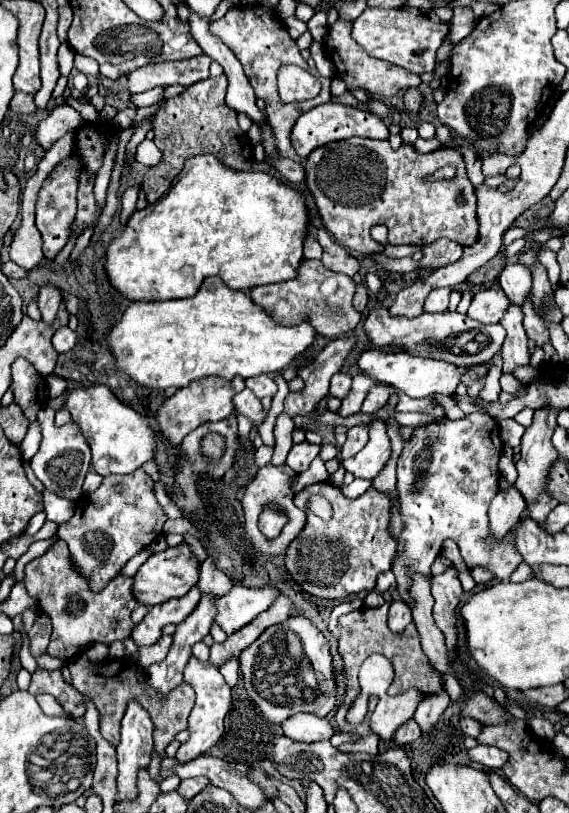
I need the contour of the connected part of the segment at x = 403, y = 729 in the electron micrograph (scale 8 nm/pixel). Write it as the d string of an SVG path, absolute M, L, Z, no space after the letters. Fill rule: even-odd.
M412 718L412 720L408 720L406 724L402 724L402 726L396 730L396 738L394 738L394 742L404 746L404 744L414 742L414 740L420 738L420 736L422 736L422 730L420 730L418 722Z

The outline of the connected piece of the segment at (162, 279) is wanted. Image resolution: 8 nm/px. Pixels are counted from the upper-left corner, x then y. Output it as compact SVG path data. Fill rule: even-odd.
M194 156L194 158L190 158L184 164L184 170L176 176L176 180L172 184L172 190L168 190L158 202L148 204L144 210L136 210L128 218L128 224L126 224L124 232L118 238L114 238L110 242L110 246L106 248L104 270L108 274L110 286L114 290L118 290L124 298L132 300L132 302L140 302L140 300L154 300L154 302L158 302L158 300L190 298L190 296L194 296L198 292L204 276L220 276L222 282L228 288L232 288L232 290L248 290L248 288L252 288L256 284L284 282L284 280L296 276L296 268L298 268L298 264L304 258L304 254L302 254L302 242L304 242L304 238L308 234L308 228L306 226L308 226L308 212L306 212L304 198L294 188L290 188L288 184L284 184L282 180L278 180L278 178L266 174L266 172L234 172L232 168L228 168L220 160L216 160L214 156Z

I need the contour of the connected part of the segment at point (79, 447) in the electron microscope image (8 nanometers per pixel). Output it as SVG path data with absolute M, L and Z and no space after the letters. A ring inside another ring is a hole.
M42 408L38 414L38 422L42 428L42 444L36 456L30 460L30 466L36 478L46 486L46 490L74 502L84 494L82 484L84 484L86 474L90 472L90 446L74 422L58 428L54 424L55 414L52 408Z

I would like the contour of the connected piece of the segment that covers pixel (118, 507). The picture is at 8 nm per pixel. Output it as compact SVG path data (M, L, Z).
M142 468L124 476L106 476L96 492L80 498L88 504L78 506L76 514L66 524L60 524L58 538L68 544L72 566L86 578L92 592L104 590L136 552L160 538L166 514L158 506L152 486L152 478Z

